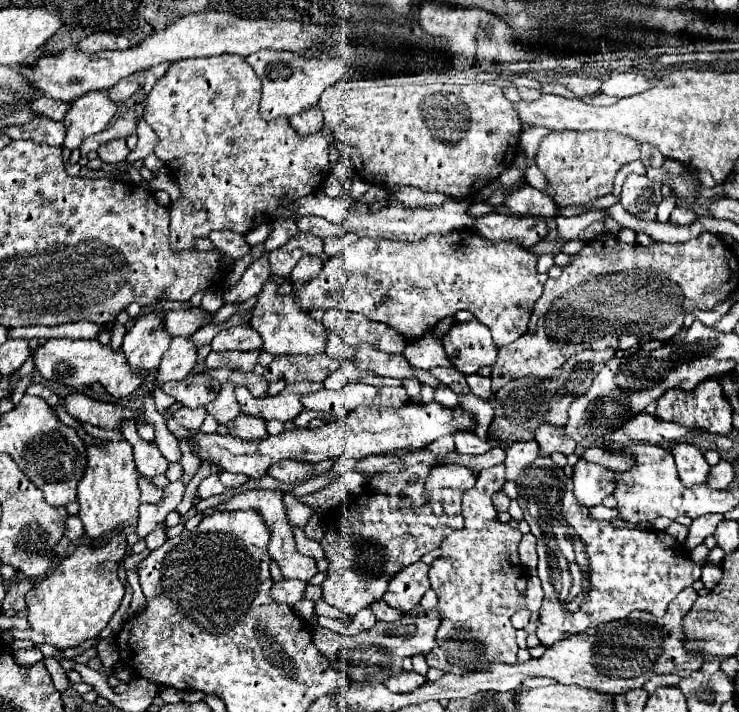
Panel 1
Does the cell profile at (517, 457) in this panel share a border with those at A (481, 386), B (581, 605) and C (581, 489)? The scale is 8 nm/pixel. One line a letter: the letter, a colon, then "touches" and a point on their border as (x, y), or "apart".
A: apart
B: touches (525, 466)
C: apart

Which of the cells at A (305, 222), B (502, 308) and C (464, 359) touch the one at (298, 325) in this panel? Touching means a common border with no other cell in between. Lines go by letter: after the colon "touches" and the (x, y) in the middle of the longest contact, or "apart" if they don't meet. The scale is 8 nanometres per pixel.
A: apart
B: touches (299, 304)
C: apart

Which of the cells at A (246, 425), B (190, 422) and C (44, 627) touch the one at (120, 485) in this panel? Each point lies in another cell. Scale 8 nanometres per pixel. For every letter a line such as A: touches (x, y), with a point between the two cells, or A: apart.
A: apart
B: apart
C: touches (106, 538)

